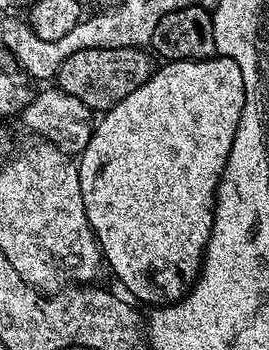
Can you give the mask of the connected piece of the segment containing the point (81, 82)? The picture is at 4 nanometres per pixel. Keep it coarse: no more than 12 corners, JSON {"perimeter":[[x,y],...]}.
{"perimeter":[[147,48],[78,51],[54,81],[93,111],[154,72]]}

